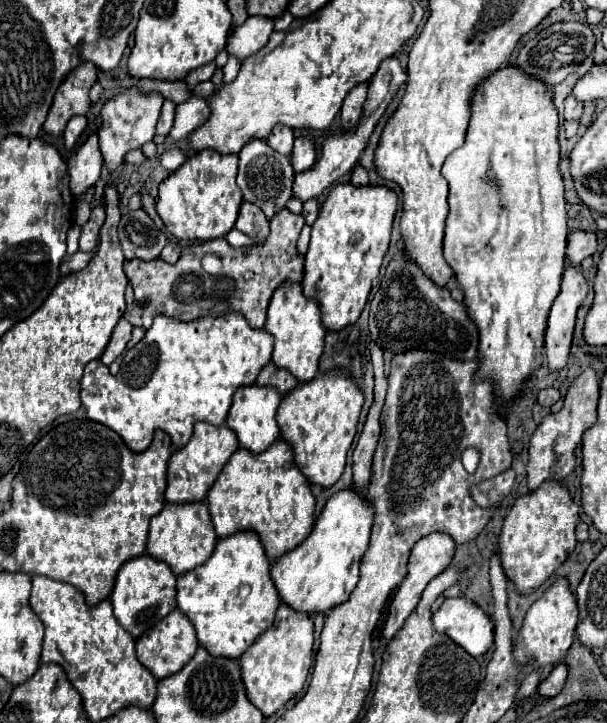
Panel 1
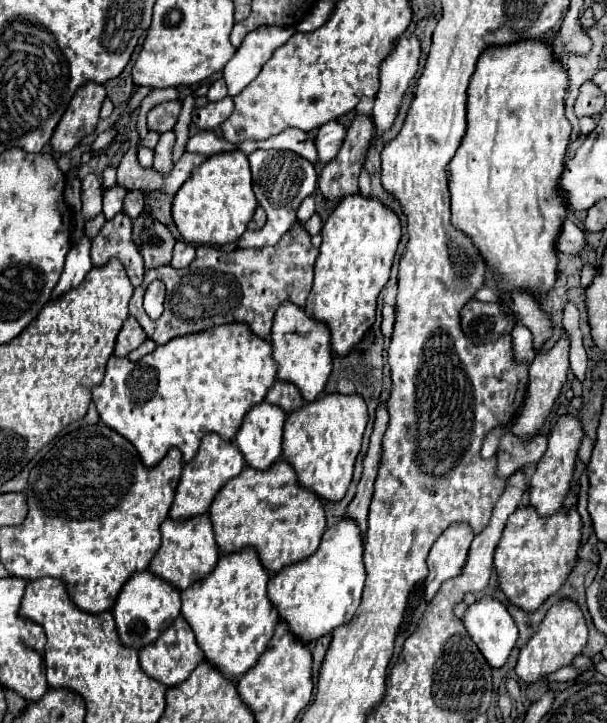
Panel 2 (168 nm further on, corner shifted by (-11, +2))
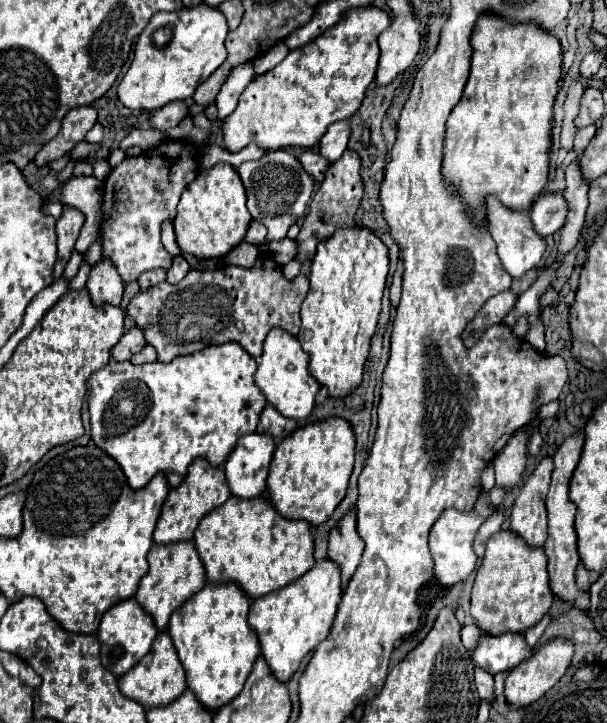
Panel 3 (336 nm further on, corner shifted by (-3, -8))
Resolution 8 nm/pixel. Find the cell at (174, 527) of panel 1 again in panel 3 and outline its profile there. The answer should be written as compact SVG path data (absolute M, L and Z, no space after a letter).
M191 540L165 546L153 544L147 554L147 562L149 562L149 572L143 576L135 600L153 618L155 628L159 632L165 632L171 614L205 586L205 568L199 562L199 554Z

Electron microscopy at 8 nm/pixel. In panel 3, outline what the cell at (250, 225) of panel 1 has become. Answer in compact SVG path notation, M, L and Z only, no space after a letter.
M253 220L251 226L249 226L249 230L247 230L245 242L255 244L255 246L261 246L261 244L265 244L265 240L267 240L267 228L261 222Z

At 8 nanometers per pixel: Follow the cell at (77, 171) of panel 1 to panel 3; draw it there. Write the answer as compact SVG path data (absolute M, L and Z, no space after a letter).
M67 206L63 210L63 216L59 218L57 222L57 246L59 246L59 260L55 264L55 280L59 280L63 276L63 270L65 270L65 264L69 262L71 258L71 252L73 252L73 246L75 246L75 240L79 238L79 230L85 222L85 216L77 210L77 208L71 208Z

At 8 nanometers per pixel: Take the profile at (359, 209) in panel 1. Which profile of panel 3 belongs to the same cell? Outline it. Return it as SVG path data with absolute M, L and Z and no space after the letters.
M339 228L331 240L317 246L309 272L309 292L301 306L303 324L297 338L309 354L311 376L327 388L331 398L349 396L363 380L363 366L377 330L387 272L387 248L367 228Z

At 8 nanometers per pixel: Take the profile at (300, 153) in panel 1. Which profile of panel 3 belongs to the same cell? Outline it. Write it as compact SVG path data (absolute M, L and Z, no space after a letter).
M341 120L341 122L331 124L329 130L325 132L325 136L319 142L319 154L323 158L327 158L329 162L339 160L341 154L345 152L345 148L347 148L349 136L351 136L351 124L349 124L349 120Z

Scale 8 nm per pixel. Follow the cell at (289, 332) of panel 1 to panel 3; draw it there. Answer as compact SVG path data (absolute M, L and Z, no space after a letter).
M275 328L269 332L263 356L257 360L257 372L255 372L255 384L267 398L275 410L279 410L283 416L291 420L303 420L311 414L315 406L315 396L319 392L317 380L313 380L309 368L307 368L309 356L303 352L299 340L295 336L289 336L285 330Z

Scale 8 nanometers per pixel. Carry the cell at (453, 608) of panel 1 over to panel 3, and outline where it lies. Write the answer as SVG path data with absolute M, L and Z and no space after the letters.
M501 634L501 636L487 636L479 638L479 646L473 652L473 662L487 670L489 674L499 674L513 670L523 660L533 656L533 648L525 642L523 634Z

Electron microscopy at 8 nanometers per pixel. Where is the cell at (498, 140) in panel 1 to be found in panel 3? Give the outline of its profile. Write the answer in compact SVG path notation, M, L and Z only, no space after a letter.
M479 16L471 36L473 58L465 92L447 120L443 176L463 194L479 224L485 224L483 204L489 194L497 196L513 210L529 212L533 200L547 184L551 118L561 78L561 44L553 32L543 32L537 24L507 24L499 16Z

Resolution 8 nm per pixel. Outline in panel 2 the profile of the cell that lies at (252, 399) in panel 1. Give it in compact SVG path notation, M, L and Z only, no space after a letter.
M267 400L255 404L243 418L235 442L249 466L265 470L281 458L285 418L287 414L283 414L279 406L271 406Z

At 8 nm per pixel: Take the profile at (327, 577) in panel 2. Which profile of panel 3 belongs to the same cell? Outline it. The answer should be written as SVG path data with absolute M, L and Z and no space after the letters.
M331 560L317 562L303 578L261 596L251 602L249 626L257 634L263 660L279 682L287 682L299 668L301 660L323 642L333 626L337 606L341 602L339 566Z

